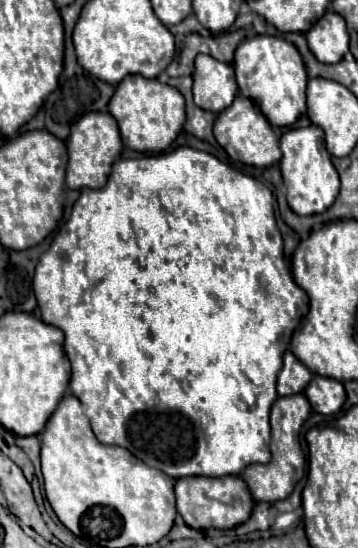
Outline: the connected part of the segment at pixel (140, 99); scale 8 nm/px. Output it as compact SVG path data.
M125 76L125 80L115 86L109 112L117 120L121 140L127 148L137 152L163 152L177 138L185 122L185 100L177 88L163 84L157 78Z

